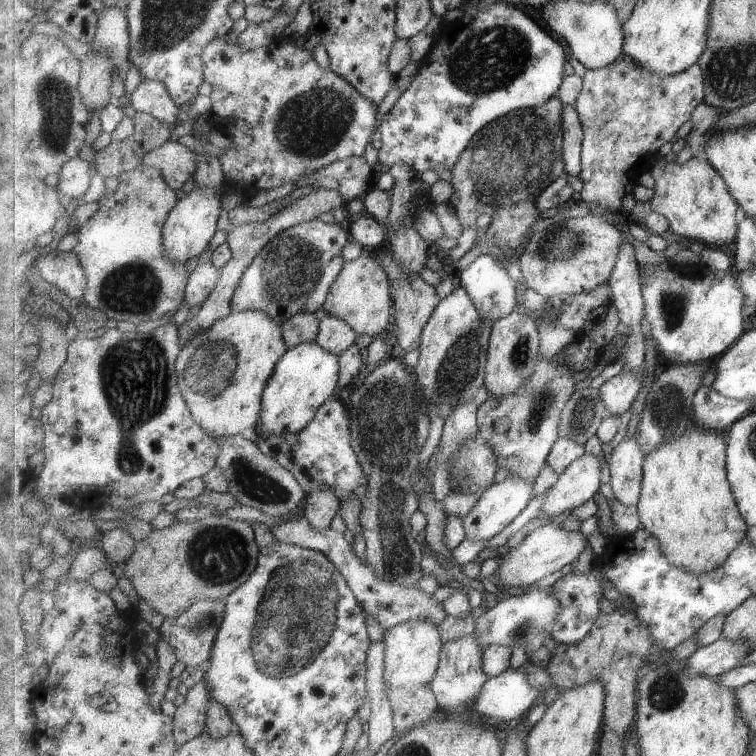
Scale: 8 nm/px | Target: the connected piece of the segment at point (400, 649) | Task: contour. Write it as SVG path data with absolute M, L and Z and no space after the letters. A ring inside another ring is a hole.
M409 621L386 629L386 671L384 679L391 688L427 686L435 680L444 645L439 627L430 621Z

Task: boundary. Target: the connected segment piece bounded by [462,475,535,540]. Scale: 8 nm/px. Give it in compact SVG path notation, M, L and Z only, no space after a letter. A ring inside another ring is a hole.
M509 475L504 481L489 487L483 496L476 502L473 510L464 516L466 538L469 540L489 540L503 532L531 502L533 498L533 483L521 477Z

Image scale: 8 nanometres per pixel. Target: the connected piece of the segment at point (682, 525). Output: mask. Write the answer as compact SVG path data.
M693 426L646 456L637 508L642 528L659 540L666 557L696 575L718 569L745 541L749 525L740 513L726 469L727 435Z

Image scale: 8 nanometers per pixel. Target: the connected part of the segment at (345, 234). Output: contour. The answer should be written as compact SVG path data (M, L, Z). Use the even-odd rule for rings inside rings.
M316 219L278 234L241 277L232 298L233 312L263 311L282 326L296 314L313 314L324 308L331 285L346 265L341 254L351 240L347 224L327 224Z

